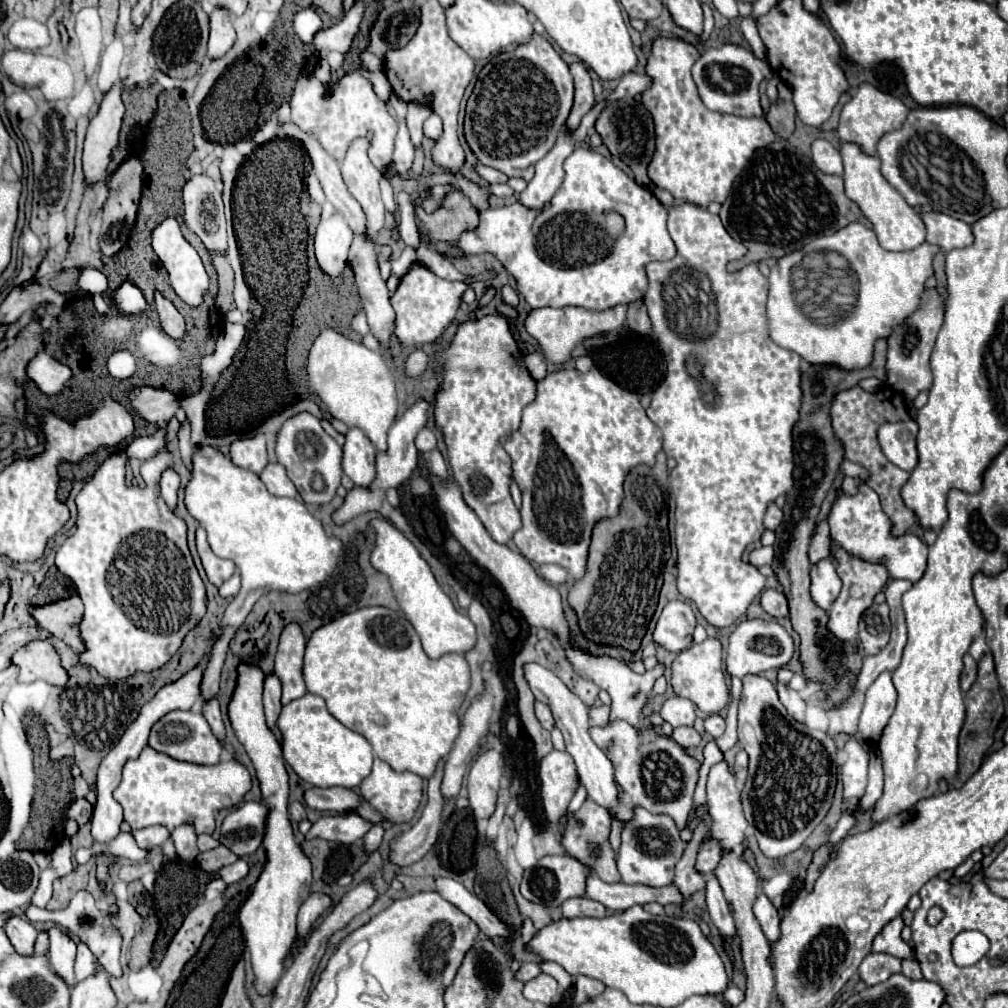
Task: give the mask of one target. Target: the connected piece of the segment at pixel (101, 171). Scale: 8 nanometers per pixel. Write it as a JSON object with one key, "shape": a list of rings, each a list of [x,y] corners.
{"shape":[[[121,85],[105,93],[99,111],[91,119],[82,153],[85,187],[93,187],[105,175],[115,147],[119,145],[119,129],[125,107],[121,101]]]}

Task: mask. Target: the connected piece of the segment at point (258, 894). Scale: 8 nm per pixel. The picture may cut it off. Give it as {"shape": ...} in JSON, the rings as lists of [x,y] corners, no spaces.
{"shape":[[[239,663],[237,665],[237,681],[235,691],[227,707],[227,715],[231,721],[231,727],[239,739],[239,743],[245,747],[247,755],[253,761],[259,787],[261,787],[261,799],[269,807],[267,819],[265,819],[265,837],[263,837],[263,849],[267,855],[267,861],[263,865],[263,871],[249,895],[249,899],[243,903],[239,911],[239,921],[245,933],[245,939],[251,949],[251,963],[255,969],[255,987],[259,993],[273,993],[275,983],[283,975],[285,957],[289,953],[289,947],[293,945],[297,931],[295,931],[295,919],[299,905],[309,895],[311,885],[311,861],[303,853],[303,849],[297,845],[293,827],[289,821],[289,775],[283,761],[283,751],[269,729],[263,713],[263,671],[255,663]]]}

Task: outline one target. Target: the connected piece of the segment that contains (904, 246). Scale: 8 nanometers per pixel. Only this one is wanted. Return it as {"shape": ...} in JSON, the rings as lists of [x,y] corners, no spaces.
{"shape":[[[841,143],[839,151],[845,167],[845,195],[855,201],[863,215],[873,223],[881,247],[887,251],[907,251],[921,245],[925,241],[923,219],[905,201],[905,197],[881,175],[881,159],[877,155],[867,155],[857,143]]]}

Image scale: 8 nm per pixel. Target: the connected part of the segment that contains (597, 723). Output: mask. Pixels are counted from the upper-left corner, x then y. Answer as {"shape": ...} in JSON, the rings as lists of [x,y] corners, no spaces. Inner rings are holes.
{"shape":[[[597,705],[589,709],[589,725],[591,727],[605,727],[609,717],[609,707],[607,705]]]}

